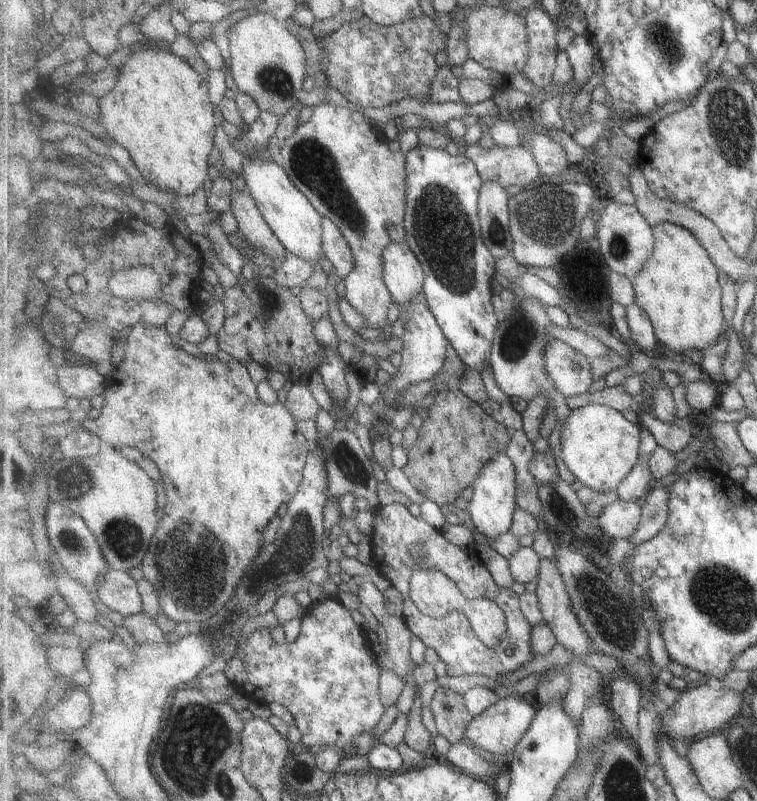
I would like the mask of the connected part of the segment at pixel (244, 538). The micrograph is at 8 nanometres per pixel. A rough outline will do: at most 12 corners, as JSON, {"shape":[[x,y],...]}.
{"shape":[[133,326],[79,429],[157,464],[142,562],[208,623],[315,445],[240,362]]}

